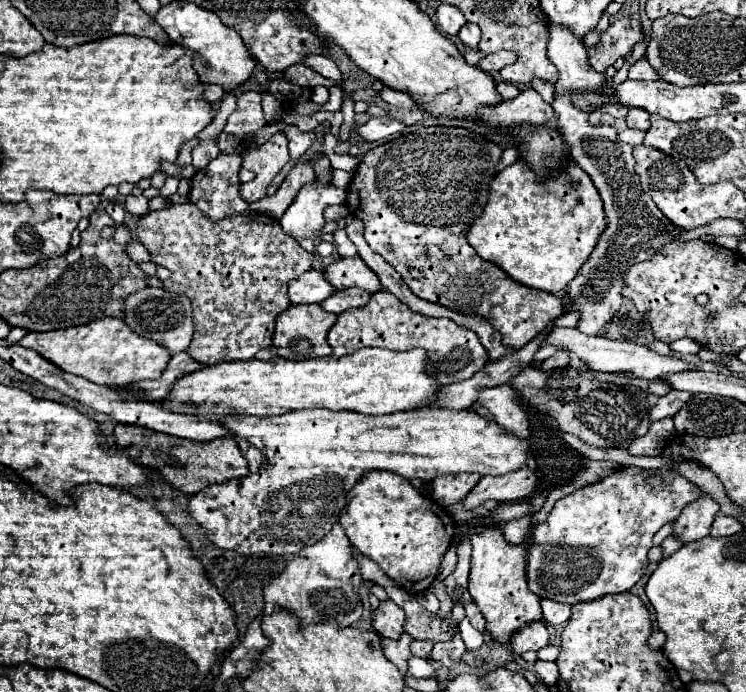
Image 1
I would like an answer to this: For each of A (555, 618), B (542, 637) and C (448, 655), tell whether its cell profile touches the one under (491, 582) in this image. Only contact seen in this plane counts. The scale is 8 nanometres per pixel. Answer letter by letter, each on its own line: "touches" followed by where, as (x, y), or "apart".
A: touches (541, 609)
B: touches (523, 627)
C: apart

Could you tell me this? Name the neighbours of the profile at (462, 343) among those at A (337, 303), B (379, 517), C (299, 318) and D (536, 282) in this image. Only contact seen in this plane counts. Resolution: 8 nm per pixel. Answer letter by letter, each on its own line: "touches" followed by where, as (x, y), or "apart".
A: touches (356, 308)
B: apart
C: touches (327, 335)
D: apart

